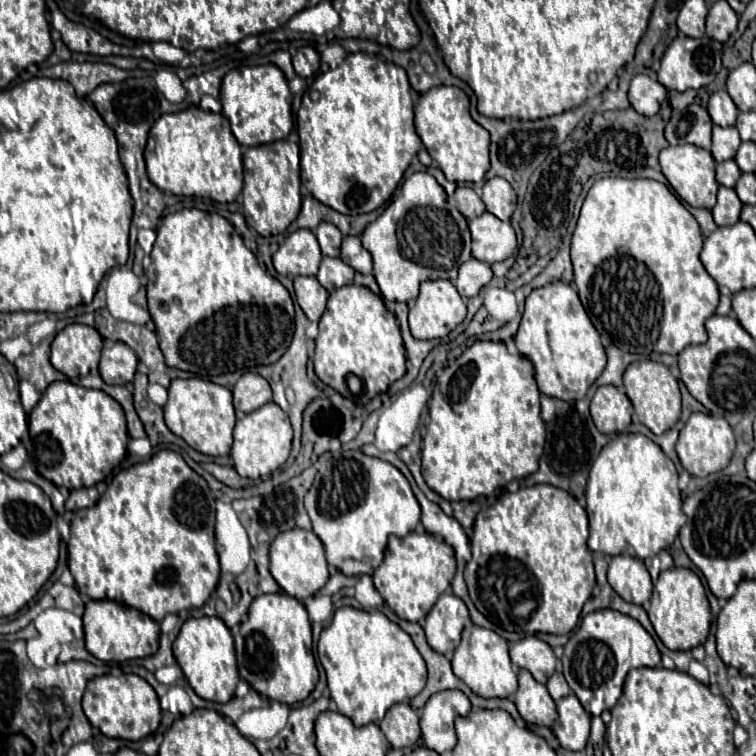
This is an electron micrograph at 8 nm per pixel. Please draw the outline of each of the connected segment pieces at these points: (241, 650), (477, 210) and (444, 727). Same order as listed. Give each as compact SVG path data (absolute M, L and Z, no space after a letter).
M261 595L251 603L247 619L235 635L235 653L239 677L247 681L261 697L275 699L283 705L305 701L319 681L307 609L289 595Z
M459 187L455 191L455 199L457 199L459 211L465 215L467 221L471 221L471 219L479 217L481 213L485 213L485 205L481 203L481 197L471 187Z
M441 691L425 703L420 715L420 729L423 741L429 749L443 753L455 747L457 737L453 721L457 715L469 715L471 703L461 691Z

